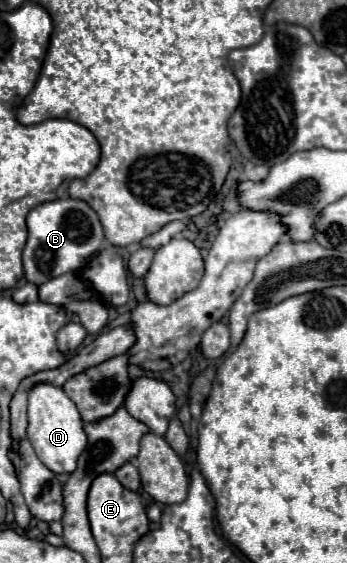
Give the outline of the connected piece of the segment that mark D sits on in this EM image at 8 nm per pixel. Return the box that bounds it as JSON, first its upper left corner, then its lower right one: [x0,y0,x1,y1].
[27,385,87,473]

